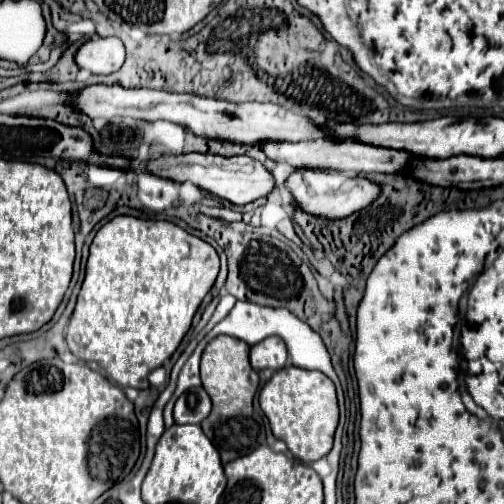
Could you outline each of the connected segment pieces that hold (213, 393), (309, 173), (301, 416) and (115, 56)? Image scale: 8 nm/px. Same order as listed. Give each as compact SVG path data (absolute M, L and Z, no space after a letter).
M216 336L202 354L202 386L212 398L212 412L208 420L204 420L200 426L204 434L212 440L212 444L218 448L222 460L232 462L234 458L240 458L244 454L250 454L254 448L264 444L264 428L262 422L254 418L254 394L258 390L260 378L252 370L250 360L250 346L238 338L232 336Z
M302 170L302 172L290 174L290 178L286 180L286 190L290 190L294 194L298 206L304 212L332 220L332 218L350 216L350 214L358 212L360 208L370 206L372 200L378 196L380 186L366 180L366 178L360 178L360 176L324 174L324 172L318 172L318 170Z
M286 366L274 372L274 376L260 390L260 408L270 420L272 434L284 440L288 450L300 462L316 462L332 450L338 426L338 400L332 380L322 372L296 366Z
M94 36L80 46L76 64L92 74L112 74L124 64L124 44L120 38Z

